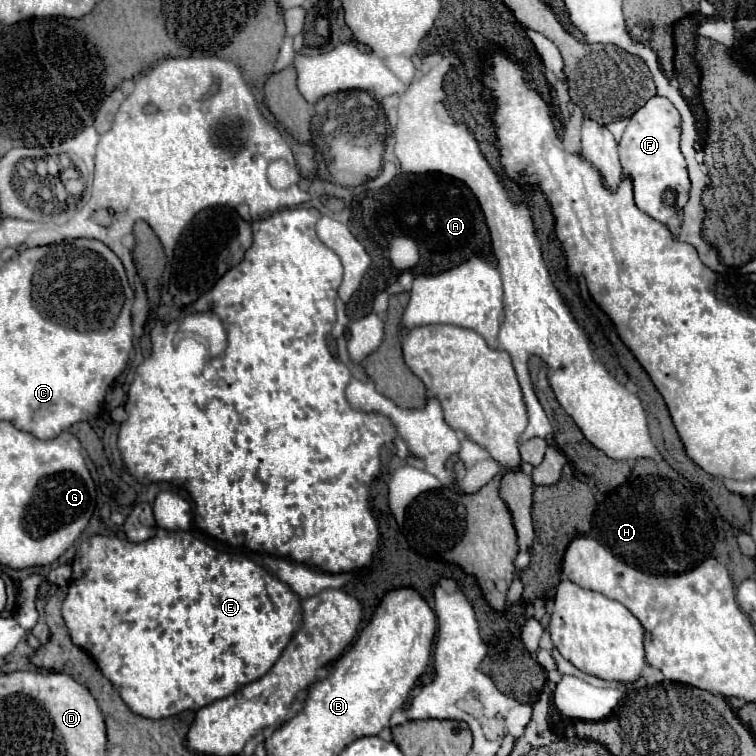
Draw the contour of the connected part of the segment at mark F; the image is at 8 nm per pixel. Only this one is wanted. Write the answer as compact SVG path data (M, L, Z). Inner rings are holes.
M651 97L631 119L619 141L619 157L625 175L633 183L635 203L641 211L653 219L667 223L675 213L679 213L685 197L689 195L689 177L685 157L679 149L681 137L681 115L675 105L665 97ZM671 191L675 201L669 205L665 193Z

